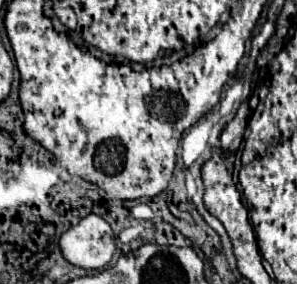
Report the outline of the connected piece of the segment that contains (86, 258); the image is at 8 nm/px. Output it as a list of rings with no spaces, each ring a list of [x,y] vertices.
[[[88,214],[60,236],[60,250],[76,266],[104,268],[116,250],[114,232],[104,218]]]

